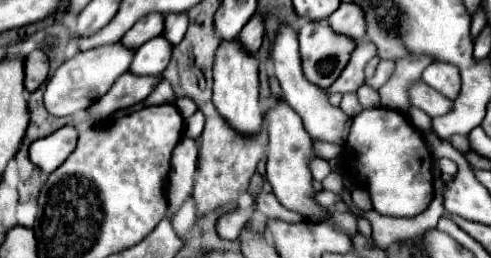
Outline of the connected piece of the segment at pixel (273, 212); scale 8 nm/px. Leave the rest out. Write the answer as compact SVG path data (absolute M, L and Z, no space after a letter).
M260 192L254 198L254 202L256 202L256 210L262 212L270 220L284 220L288 224L300 224L300 222L304 222L302 216L298 216L298 212L290 212L288 208L282 208L282 204L276 200L274 194Z

